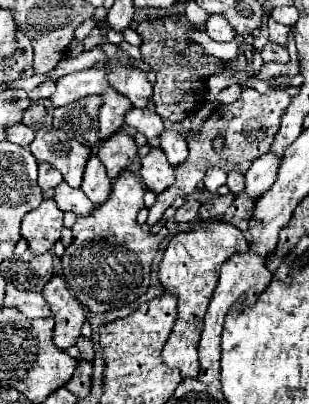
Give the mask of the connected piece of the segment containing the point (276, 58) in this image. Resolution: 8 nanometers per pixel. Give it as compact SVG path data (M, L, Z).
M268 42L264 46L264 50L261 51L261 56L264 62L282 62L284 64L284 62L290 60L288 50L282 48L282 46L278 46L278 44L272 44L272 42Z

